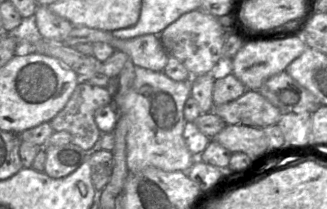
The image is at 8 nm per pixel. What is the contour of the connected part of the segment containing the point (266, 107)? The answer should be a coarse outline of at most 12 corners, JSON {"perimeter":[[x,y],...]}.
{"perimeter":[[258,90],[212,110],[226,125],[276,125],[281,111]]}

